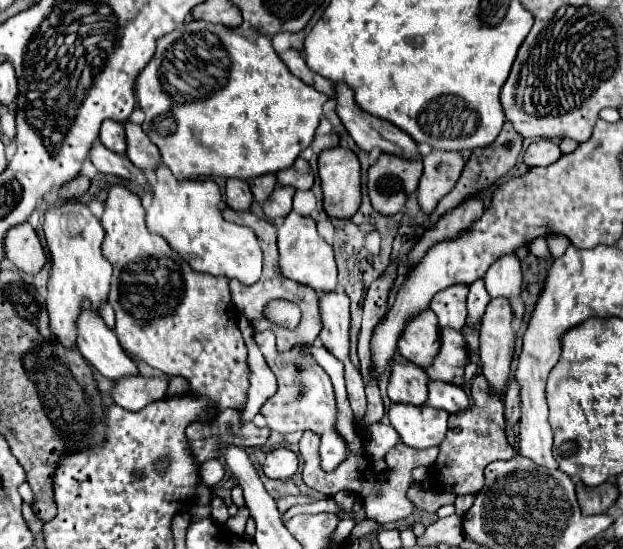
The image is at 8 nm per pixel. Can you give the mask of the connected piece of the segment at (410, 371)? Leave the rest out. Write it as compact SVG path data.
M395 357L387 395L393 403L423 405L427 401L427 373L403 357Z

